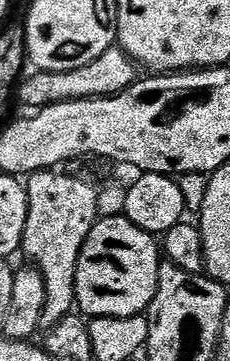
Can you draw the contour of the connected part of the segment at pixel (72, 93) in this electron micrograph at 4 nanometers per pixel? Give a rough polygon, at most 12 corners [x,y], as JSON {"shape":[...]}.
{"shape":[[119,46],[79,70],[36,71],[17,88],[36,110],[116,96],[136,83]]}

